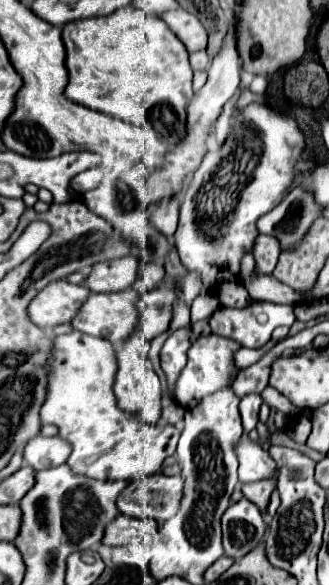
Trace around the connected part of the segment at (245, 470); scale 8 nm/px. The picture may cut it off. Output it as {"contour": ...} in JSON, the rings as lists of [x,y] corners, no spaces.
{"contour":[[[248,434],[240,438],[240,446],[236,448],[240,460],[240,482],[258,482],[278,476],[278,466],[272,462],[270,454],[262,450],[260,444],[254,444]]]}

